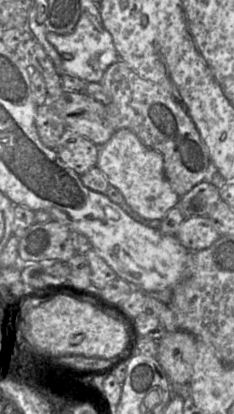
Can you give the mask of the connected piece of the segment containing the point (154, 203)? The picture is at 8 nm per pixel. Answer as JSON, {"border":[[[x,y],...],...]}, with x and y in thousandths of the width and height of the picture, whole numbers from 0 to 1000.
{"border":[[[500,314],[449,348],[423,353],[410,403],[453,423],[470,444],[521,466],[543,495],[620,529],[688,531],[761,493],[769,473],[739,461],[705,428],[692,374],[628,357],[585,326],[556,314]]]}

